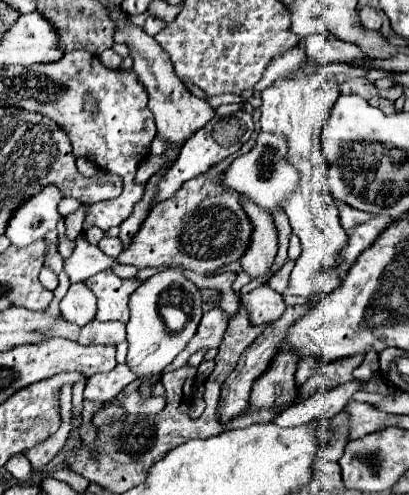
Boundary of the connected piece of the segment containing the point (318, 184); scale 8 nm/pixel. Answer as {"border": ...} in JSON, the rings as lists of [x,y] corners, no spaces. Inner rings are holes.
{"border":[[[309,59],[309,65],[305,71],[297,71],[297,79],[283,79],[277,81],[273,87],[265,89],[261,93],[261,131],[275,133],[287,141],[287,161],[295,165],[299,171],[299,189],[283,201],[285,215],[289,217],[289,223],[293,227],[293,233],[301,239],[301,257],[297,259],[291,275],[289,285],[283,291],[283,295],[301,295],[301,297],[321,297],[329,291],[333,291],[343,277],[335,277],[325,271],[325,263],[339,261],[339,251],[347,245],[345,229],[339,223],[335,201],[325,187],[325,159],[321,153],[321,133],[323,125],[329,117],[329,109],[333,107],[335,99],[339,97],[339,83],[335,81],[335,75],[323,77],[319,73],[313,73],[311,67],[317,63]]]}

